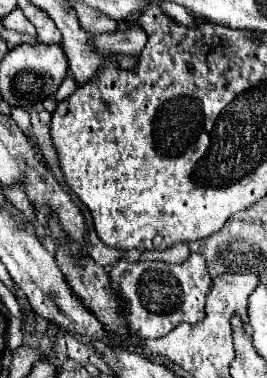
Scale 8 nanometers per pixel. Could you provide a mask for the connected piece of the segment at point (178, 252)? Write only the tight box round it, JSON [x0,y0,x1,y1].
[140,244,190,264]

